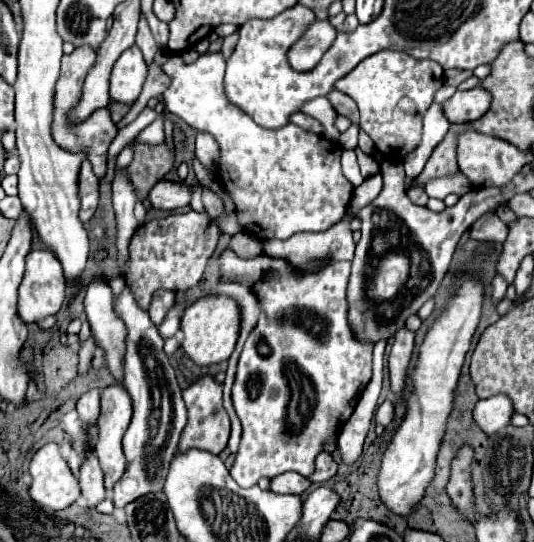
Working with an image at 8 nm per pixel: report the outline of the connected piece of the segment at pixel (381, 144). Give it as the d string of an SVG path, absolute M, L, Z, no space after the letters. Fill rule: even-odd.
M379 51L363 59L351 73L339 79L335 83L335 89L347 93L359 105L361 129L373 139L377 151L391 161L399 161L409 151L415 151L419 147L425 111L433 103L433 97L441 85L443 79L437 63L417 61L403 51ZM403 97L409 97L417 105L415 115L399 109L399 99Z

